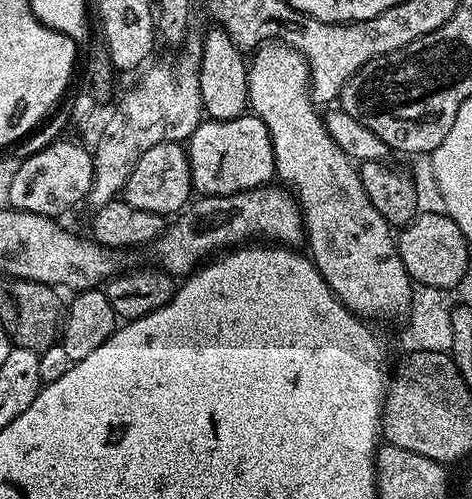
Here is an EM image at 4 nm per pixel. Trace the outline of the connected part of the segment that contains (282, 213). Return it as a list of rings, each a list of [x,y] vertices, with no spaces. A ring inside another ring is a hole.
[[[273,187],[252,188],[230,196],[201,196],[194,199],[156,241],[160,267],[174,278],[184,278],[202,262],[249,241],[276,242],[281,246],[300,245],[297,243],[303,240],[301,210],[284,187]]]

